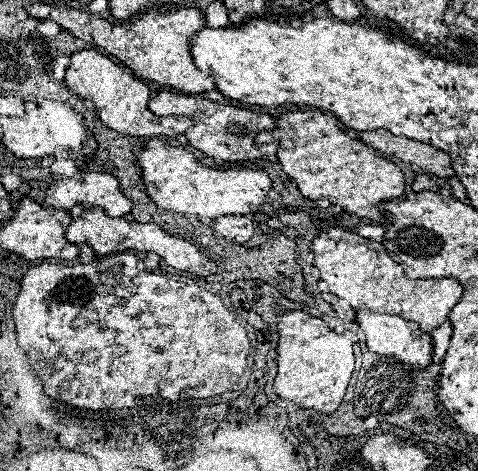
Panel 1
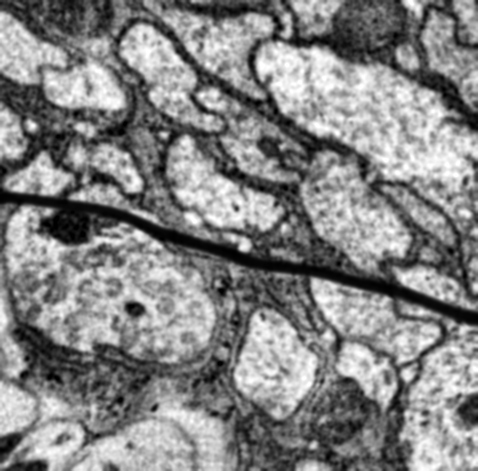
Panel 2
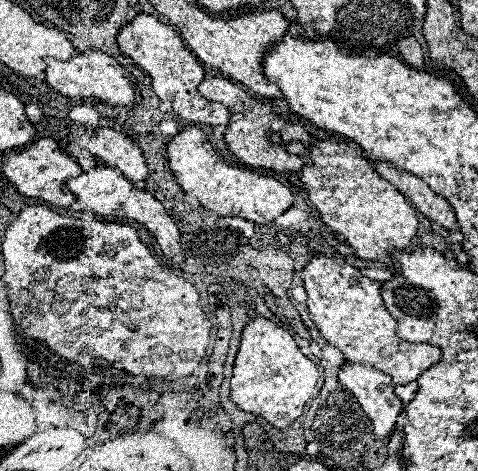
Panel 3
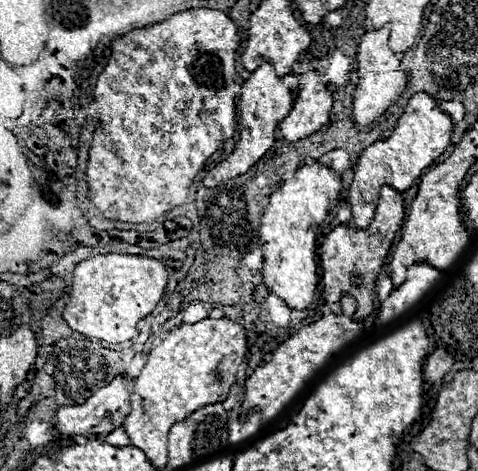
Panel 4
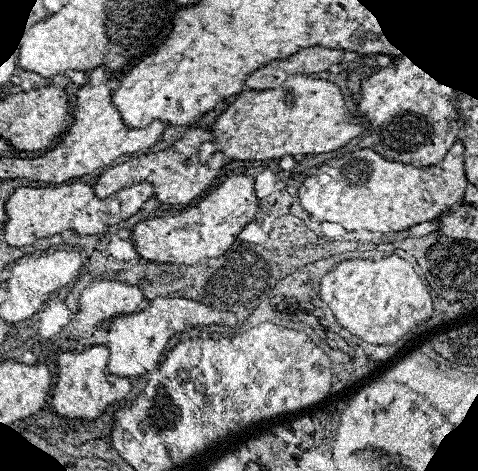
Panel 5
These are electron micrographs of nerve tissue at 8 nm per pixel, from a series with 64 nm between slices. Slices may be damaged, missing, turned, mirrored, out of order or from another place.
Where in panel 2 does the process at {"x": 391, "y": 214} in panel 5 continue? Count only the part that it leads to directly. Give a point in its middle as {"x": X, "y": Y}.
{"x": 351, "y": 294}

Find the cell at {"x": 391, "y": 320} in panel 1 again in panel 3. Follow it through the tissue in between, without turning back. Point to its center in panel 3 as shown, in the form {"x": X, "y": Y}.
{"x": 375, "y": 391}

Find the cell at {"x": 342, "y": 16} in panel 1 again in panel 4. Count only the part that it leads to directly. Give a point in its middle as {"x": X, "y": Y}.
{"x": 440, "y": 362}

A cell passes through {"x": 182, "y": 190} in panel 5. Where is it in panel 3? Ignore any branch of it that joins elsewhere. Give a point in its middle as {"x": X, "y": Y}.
{"x": 259, "y": 138}

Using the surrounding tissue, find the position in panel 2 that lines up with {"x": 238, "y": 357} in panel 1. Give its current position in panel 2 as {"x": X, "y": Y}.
{"x": 206, "y": 337}

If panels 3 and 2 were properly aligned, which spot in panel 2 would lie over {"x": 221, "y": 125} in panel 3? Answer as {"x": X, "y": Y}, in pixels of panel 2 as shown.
{"x": 219, "y": 135}

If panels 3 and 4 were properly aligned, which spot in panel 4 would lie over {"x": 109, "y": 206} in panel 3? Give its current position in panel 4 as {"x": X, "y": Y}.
{"x": 251, "y": 109}

